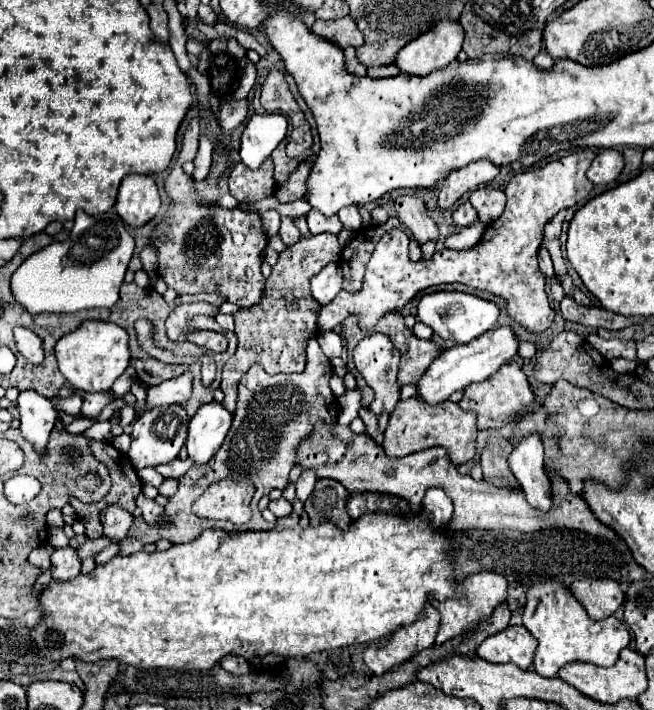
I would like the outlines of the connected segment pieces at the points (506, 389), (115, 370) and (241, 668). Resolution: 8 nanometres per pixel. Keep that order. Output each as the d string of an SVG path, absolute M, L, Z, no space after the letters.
M508 362L496 374L488 376L484 382L470 384L470 388L464 388L464 396L458 402L458 406L462 410L476 412L478 430L488 430L488 428L502 428L504 424L512 422L516 414L522 414L532 404L532 400L534 400L534 394L530 390L530 384L524 372L516 362Z
M86 322L82 328L62 336L56 344L56 360L62 376L84 392L106 392L114 380L128 368L128 334L112 322Z
M224 656L222 660L220 660L220 666L226 670L226 672L230 672L230 674L236 674L236 676L240 676L240 674L250 674L252 672L252 668L250 668L250 664L242 658L242 656Z

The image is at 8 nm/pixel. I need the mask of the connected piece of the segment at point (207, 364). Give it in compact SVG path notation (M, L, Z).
M204 356L202 358L202 384L210 386L212 380L214 380L214 374L216 374L214 360L210 360L210 356Z

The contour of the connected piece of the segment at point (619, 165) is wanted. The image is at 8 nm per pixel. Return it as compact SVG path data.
M610 148L610 150L602 150L594 162L590 164L586 176L592 184L612 184L620 172L624 168L624 158L622 152Z

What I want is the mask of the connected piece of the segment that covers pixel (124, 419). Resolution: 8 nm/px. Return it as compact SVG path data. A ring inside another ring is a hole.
M122 406L116 410L118 416L120 416L120 426L128 426L132 424L136 418L138 418L138 406Z

